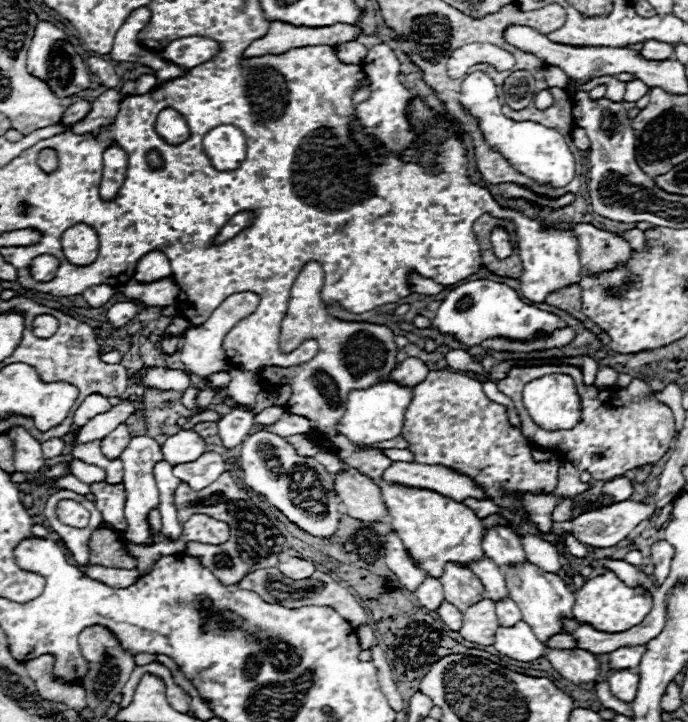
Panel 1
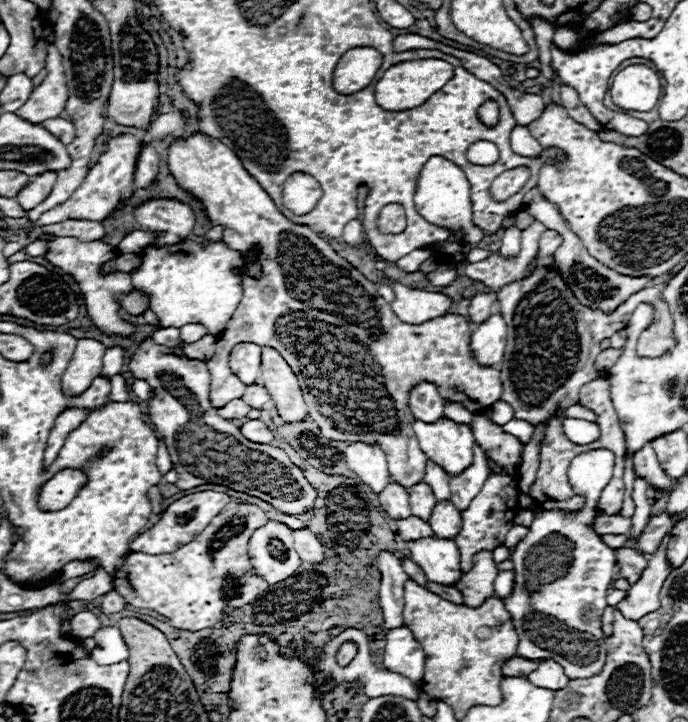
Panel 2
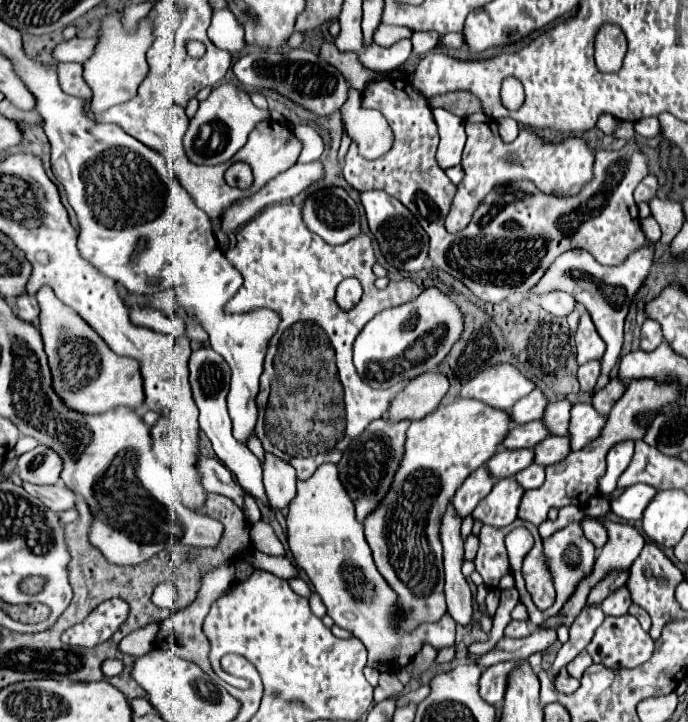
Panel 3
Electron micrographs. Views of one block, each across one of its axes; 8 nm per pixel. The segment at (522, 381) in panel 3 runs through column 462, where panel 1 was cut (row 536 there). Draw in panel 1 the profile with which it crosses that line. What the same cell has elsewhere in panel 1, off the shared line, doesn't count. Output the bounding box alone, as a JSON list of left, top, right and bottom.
[384,532,426,592]

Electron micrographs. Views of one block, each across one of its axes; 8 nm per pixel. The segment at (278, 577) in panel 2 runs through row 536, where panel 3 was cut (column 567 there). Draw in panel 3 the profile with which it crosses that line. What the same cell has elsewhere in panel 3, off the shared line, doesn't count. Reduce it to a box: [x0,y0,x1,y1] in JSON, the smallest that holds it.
[532,248,654,394]

